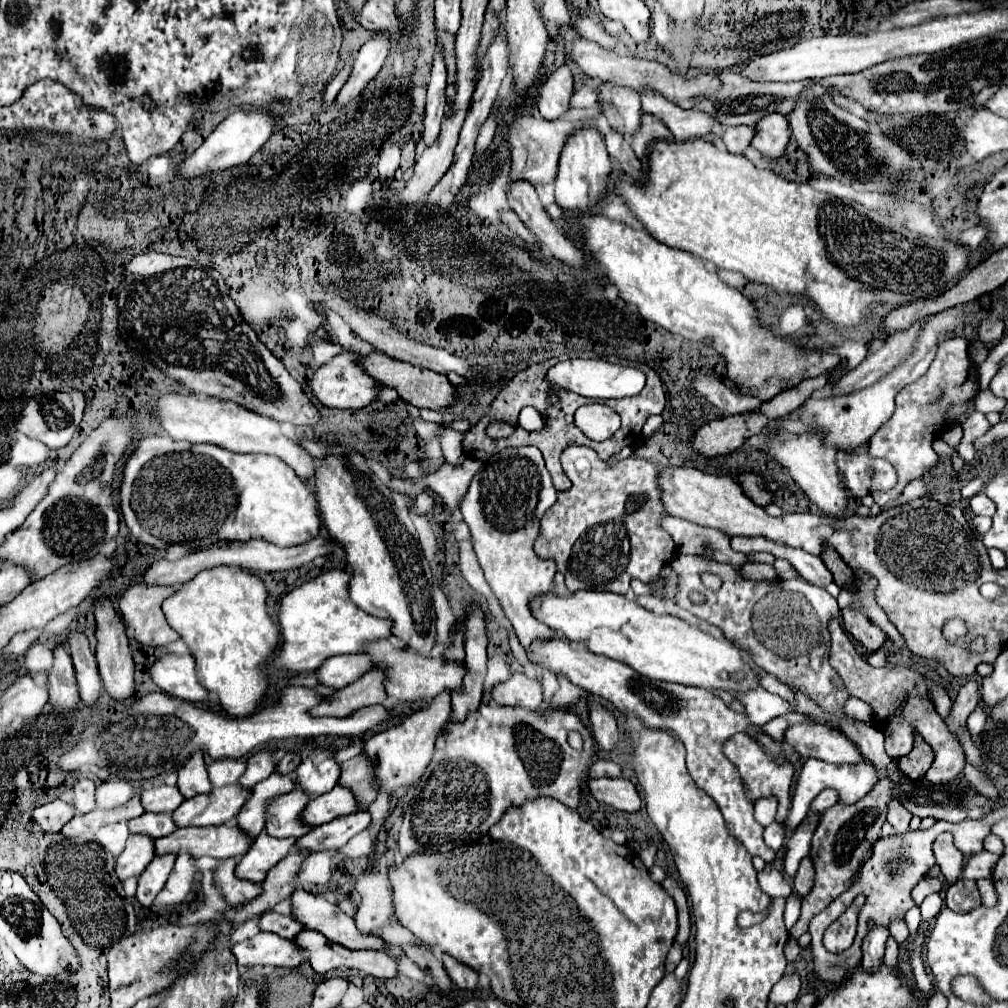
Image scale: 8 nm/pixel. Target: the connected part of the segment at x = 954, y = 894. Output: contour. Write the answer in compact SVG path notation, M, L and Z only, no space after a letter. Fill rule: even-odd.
M964 879L964 881L958 881L956 885L950 885L946 893L946 905L956 913L966 913L970 909L980 907L982 899L980 899L976 881Z

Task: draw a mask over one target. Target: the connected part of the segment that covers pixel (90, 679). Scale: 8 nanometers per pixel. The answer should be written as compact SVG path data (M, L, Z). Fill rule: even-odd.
M82 633L70 635L70 657L72 657L74 669L76 669L80 699L86 707L94 707L102 693L102 679L98 673L96 657L90 649L90 643Z

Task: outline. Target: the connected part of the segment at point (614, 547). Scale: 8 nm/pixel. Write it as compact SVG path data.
M580 445L564 449L562 467L572 481L572 487L558 493L558 501L540 521L540 535L534 543L538 557L552 559L558 565L558 571L566 577L570 593L580 589L626 593L632 579L640 579L644 583L658 579L660 569L676 555L674 539L660 527L660 519L666 517L666 511L662 505L662 489L658 485L658 469L650 461L634 457L626 457L616 467L608 467L608 463L602 461L592 449Z

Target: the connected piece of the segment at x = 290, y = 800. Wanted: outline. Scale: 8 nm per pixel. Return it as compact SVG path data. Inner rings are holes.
M298 789L276 795L266 805L266 831L270 837L302 837L310 827L300 821L300 813L306 807L310 797L298 793Z

